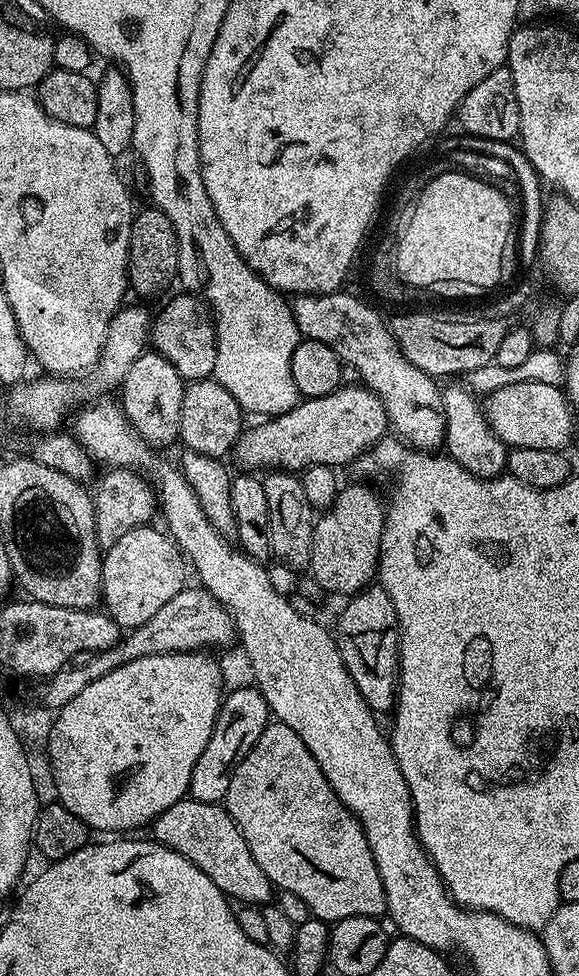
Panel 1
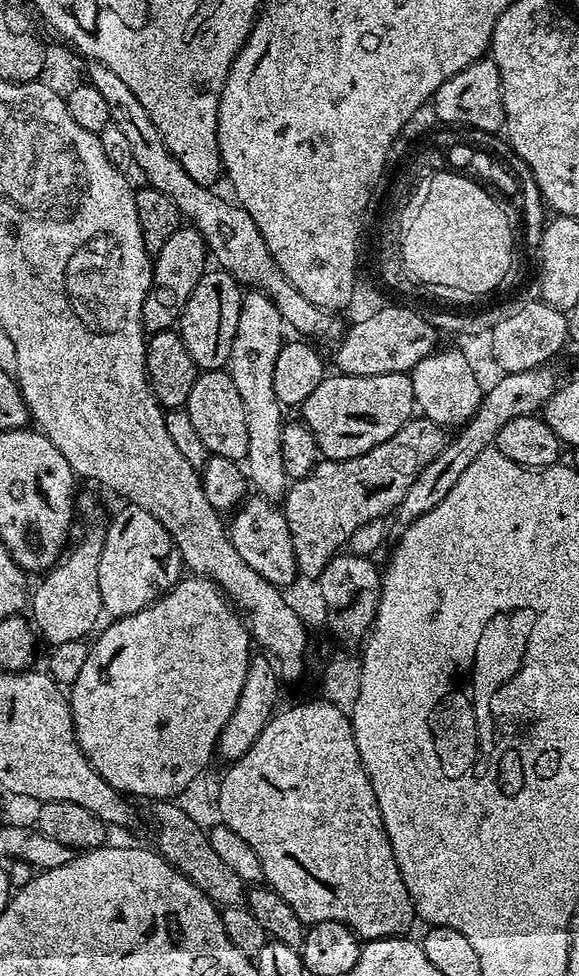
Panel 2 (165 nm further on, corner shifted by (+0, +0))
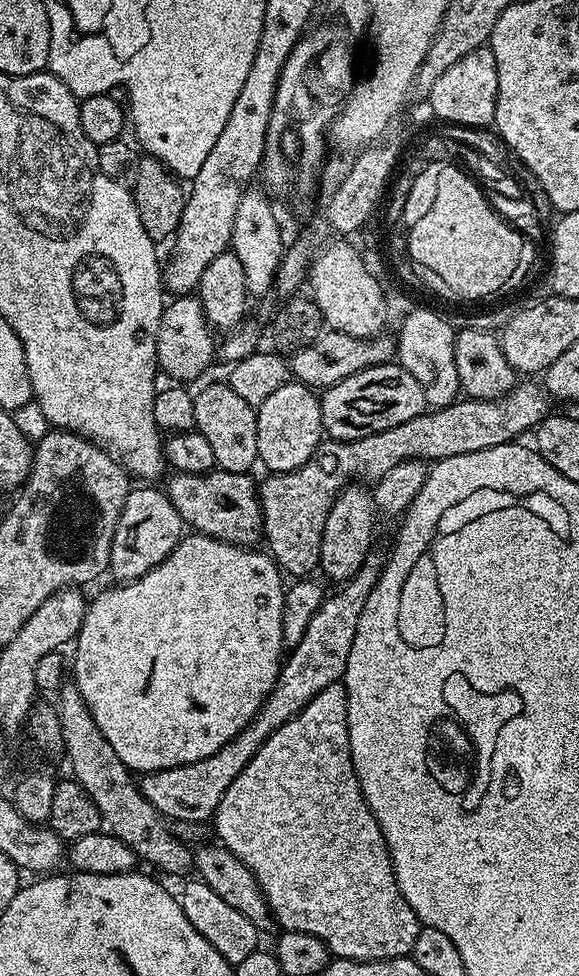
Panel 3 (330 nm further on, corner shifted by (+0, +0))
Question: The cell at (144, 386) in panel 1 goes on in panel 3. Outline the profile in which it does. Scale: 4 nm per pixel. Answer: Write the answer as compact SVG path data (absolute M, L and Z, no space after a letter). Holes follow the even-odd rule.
M189 294L169 299L162 310L156 335L156 362L161 373L169 376L172 382L196 380L212 364L212 356L217 355L218 344L214 339L214 329L208 322L208 315L199 295Z

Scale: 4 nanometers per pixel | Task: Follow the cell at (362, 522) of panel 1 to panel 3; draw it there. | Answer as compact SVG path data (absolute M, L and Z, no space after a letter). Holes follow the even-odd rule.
M528 378L525 380L528 380L525 384L524 381L516 383L499 400L460 398L450 406L426 410L418 418L410 418L410 422L402 422L402 426L394 426L390 430L370 434L366 438L358 438L357 440L325 439L312 455L312 460L306 462L306 466L293 472L274 472L265 475L265 480L261 479L258 484L260 509L264 515L262 536L266 544L268 540L267 551L276 561L276 565L280 567L281 573L287 574L289 577L292 575L292 578L308 578L319 569L322 530L326 526L326 514L330 514L337 494L357 478L360 478L356 476L365 476L369 482L375 482L382 478L382 474L386 474L386 470L393 469L394 466L398 466L398 462L403 460L415 460L417 458L425 462L445 460L447 456L470 454L474 450L486 450L490 446L511 444L519 441L523 432L531 433L536 425L549 415L550 397L537 381L536 384L532 381L535 379Z

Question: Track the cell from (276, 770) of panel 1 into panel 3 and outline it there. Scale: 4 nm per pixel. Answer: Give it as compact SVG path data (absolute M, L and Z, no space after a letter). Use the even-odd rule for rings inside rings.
M343 683L326 686L326 690L322 690L322 694L314 697L295 718L286 722L286 726L274 730L274 734L266 738L258 754L250 758L246 770L242 770L242 774L238 774L234 782L230 782L230 790L222 794L222 802L214 817L215 824L215 839L224 847L229 848L242 862L246 862L258 886L264 891L264 896L268 900L268 905L272 907L273 914L276 915L277 925L283 931L314 934L314 938L322 941L333 957L342 960L393 960L411 953L414 938L418 938L422 925L420 919L414 914L410 902L402 898L402 890L398 890L394 866L384 841L384 835L362 794L362 786L354 770L354 762L350 754L350 734L348 733L348 695Z

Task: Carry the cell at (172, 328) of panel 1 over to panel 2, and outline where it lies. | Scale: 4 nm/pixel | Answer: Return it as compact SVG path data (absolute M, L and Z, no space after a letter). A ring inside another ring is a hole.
M223 270L205 271L198 286L194 286L194 294L190 294L180 315L178 331L182 342L186 342L186 350L190 358L194 358L197 369L205 372L227 369L243 301L241 284Z

